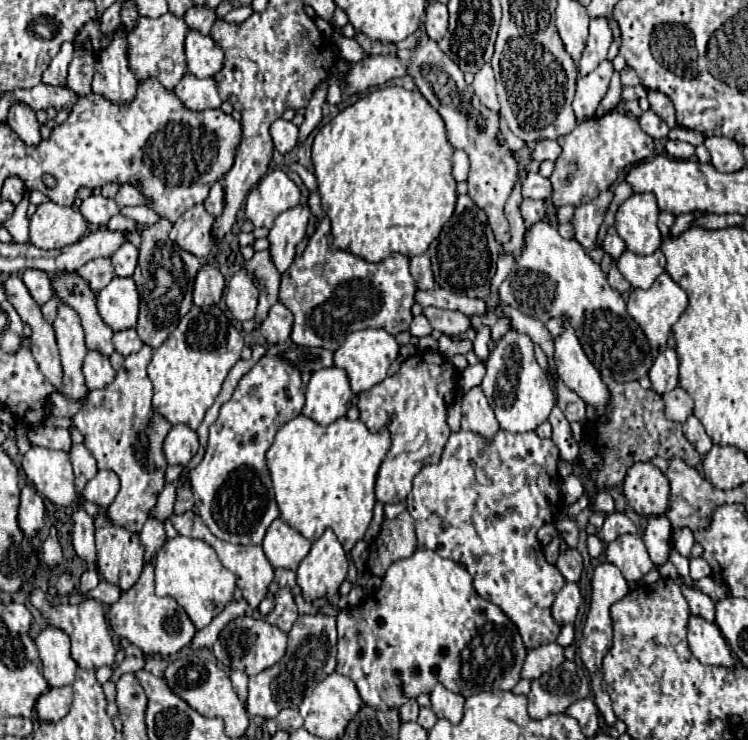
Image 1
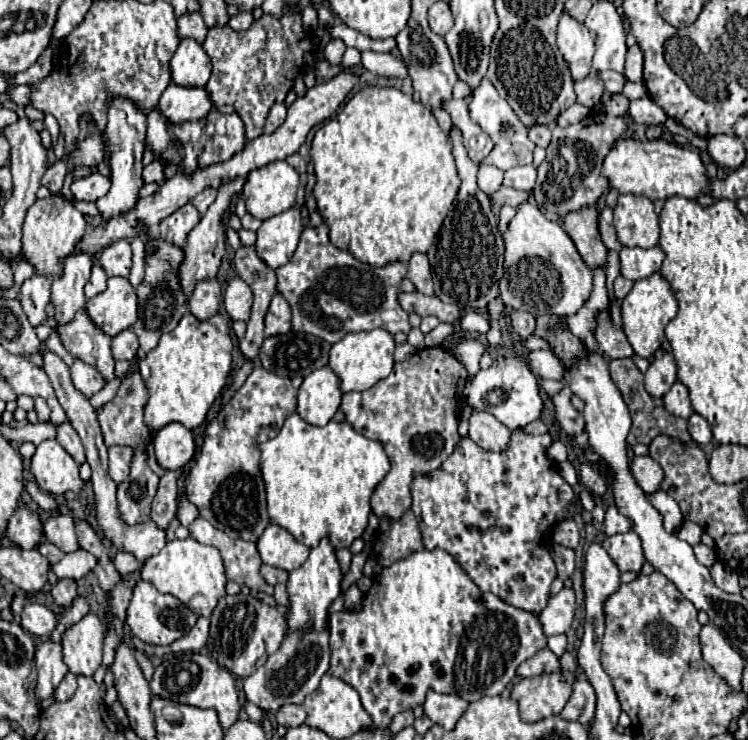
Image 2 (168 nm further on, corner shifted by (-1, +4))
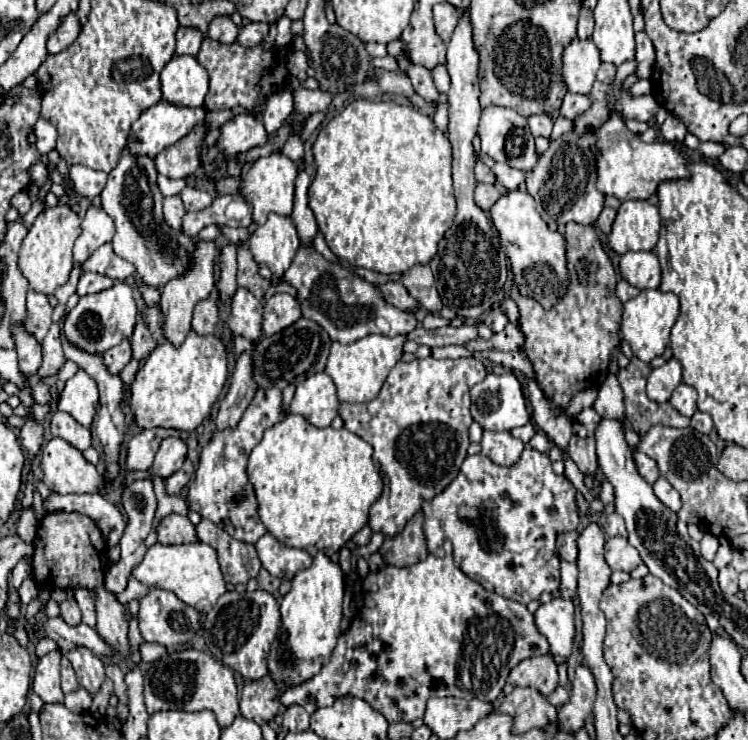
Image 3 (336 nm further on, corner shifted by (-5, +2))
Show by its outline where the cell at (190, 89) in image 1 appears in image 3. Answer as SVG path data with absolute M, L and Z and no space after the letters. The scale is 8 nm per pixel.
M164 100L158 102L154 108L144 110L130 128L130 154L156 158L158 152L184 138L194 124L204 120L204 116L204 108L180 108Z

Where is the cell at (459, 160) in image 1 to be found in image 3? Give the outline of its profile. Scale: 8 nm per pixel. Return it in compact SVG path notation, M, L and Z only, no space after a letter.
M410 62L410 66L408 66L406 72L408 72L408 78L412 80L414 90L416 90L422 98L426 98L428 102L436 102L436 100L438 100L440 92L438 92L436 86L434 86L434 80L432 80L430 70L426 70L424 66L418 66L418 64Z

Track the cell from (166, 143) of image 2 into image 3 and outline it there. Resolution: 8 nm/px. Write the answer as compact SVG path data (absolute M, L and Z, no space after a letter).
M250 112L238 114L234 116L230 122L226 122L222 126L222 136L218 140L218 146L230 154L244 154L256 146L264 146L268 142L268 134L266 128L262 124L260 118L256 118Z

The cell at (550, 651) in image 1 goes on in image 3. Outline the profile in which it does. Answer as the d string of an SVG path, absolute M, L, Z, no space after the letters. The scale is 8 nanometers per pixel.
M550 654L538 656L538 658L526 658L508 676L508 682L512 686L528 686L536 688L542 696L548 696L558 686L558 672L556 664L550 658Z

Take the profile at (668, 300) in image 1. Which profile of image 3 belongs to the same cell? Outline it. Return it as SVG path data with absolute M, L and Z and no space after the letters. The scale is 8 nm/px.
M642 290L636 298L624 304L620 324L622 340L630 344L636 358L648 364L652 358L664 354L670 342L670 330L676 320L678 320L678 298L674 294L664 294L660 290Z

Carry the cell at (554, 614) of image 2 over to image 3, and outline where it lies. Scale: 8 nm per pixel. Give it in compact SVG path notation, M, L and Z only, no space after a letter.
M554 598L548 604L538 606L534 612L538 632L550 644L550 656L556 664L566 664L574 646L574 604L570 600Z

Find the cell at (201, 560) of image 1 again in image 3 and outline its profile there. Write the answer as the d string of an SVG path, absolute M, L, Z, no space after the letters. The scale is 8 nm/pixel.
M160 542L152 544L140 566L136 566L134 578L148 584L150 588L174 592L182 602L186 602L192 608L198 608L200 612L208 612L214 606L214 602L226 592L226 582L216 560L216 550L204 542L180 546L164 546Z

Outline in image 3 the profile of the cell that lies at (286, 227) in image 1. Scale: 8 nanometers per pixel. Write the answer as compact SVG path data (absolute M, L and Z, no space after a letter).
M270 214L268 220L250 236L248 246L254 262L258 264L258 274L270 282L276 282L292 264L300 240L290 218Z

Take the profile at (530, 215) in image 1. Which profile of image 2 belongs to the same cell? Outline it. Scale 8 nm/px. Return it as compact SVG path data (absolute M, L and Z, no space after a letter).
M500 186L500 188L496 190L496 194L492 196L492 202L494 202L494 204L500 204L500 206L508 204L508 206L512 206L512 208L518 208L518 204L522 204L522 200L530 200L530 194L518 192L518 190L506 188L506 186Z

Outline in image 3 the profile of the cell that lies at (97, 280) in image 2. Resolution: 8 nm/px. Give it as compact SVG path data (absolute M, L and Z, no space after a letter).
M82 272L80 282L78 282L78 296L86 296L86 294L96 294L102 292L106 288L110 288L114 282L102 274L94 274L94 272Z

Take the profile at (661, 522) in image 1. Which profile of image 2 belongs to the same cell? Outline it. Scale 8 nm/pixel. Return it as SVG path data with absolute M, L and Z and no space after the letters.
M658 490L658 492L650 494L648 500L650 500L650 504L654 504L654 508L658 508L658 512L662 512L662 524L664 524L666 532L674 532L682 524L680 508L666 492Z

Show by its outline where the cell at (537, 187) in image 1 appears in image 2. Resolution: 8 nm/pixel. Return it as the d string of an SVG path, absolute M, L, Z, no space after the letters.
M516 166L506 170L504 174L504 186L532 192L536 184L536 168L534 166Z

